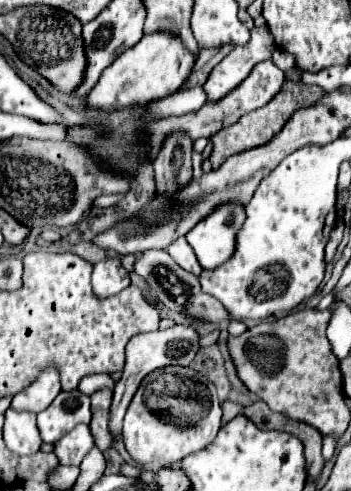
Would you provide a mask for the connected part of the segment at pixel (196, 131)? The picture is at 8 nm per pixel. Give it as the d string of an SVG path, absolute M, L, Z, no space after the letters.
M272 60L262 62L262 64L258 64L258 66L254 68L254 72L250 72L250 76L236 88L236 92L230 92L230 96L226 96L226 100L220 100L218 104L206 102L200 110L188 112L188 114L184 114L184 116L170 116L170 118L156 120L154 124L148 126L148 130L150 130L150 156L152 156L152 160L158 156L158 148L162 146L162 140L164 140L170 132L176 132L176 130L186 132L186 134L190 134L192 140L196 140L196 138L200 138L200 136L210 138L214 132L218 132L218 130L224 128L226 124L234 124L234 120L238 120L238 116L242 116L242 114L246 114L246 112L252 112L252 110L256 110L256 108L262 108L262 106L268 104L268 102L274 98L274 94L282 88L282 84L284 84L282 76L284 76L284 72L282 72L280 68L276 68Z

